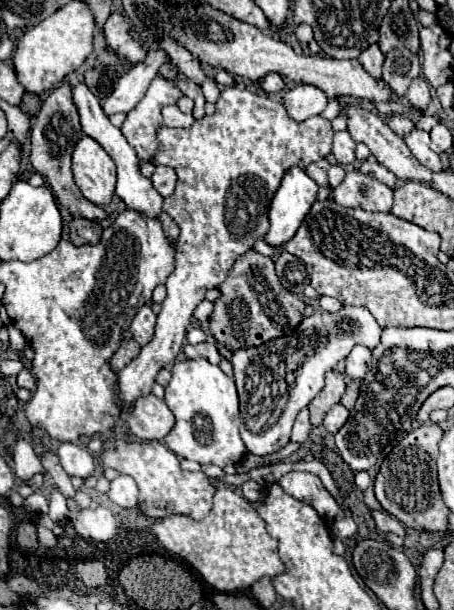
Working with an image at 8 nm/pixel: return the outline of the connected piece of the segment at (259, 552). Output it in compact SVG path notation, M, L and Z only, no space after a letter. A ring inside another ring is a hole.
M227 486L217 488L213 508L203 520L195 522L187 516L173 514L157 520L151 526L151 534L155 534L165 550L187 560L219 592L247 590L261 576L277 576L285 570L277 554L277 540L267 534L259 512Z

